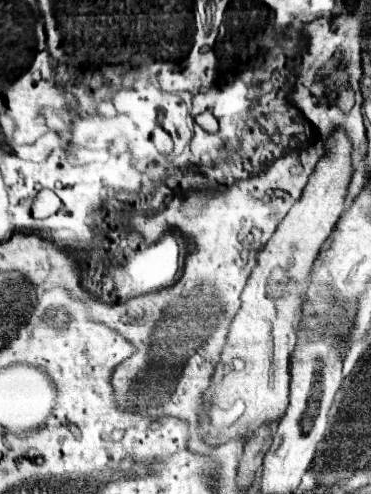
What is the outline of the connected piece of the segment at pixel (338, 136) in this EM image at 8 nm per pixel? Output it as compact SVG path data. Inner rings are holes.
M341 127L329 135L323 149L325 153L317 161L303 195L289 209L267 245L257 253L257 265L241 293L241 309L231 321L213 385L203 393L205 409L211 413L211 423L205 425L205 439L211 445L225 443L235 435L247 435L263 423L275 423L283 417L283 409L287 407L291 333L297 329L299 305L303 303L303 281L345 209L347 187L353 177L353 145Z

